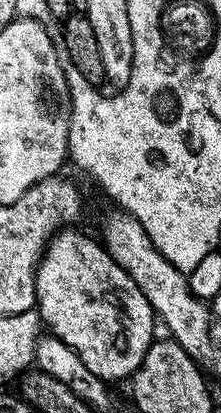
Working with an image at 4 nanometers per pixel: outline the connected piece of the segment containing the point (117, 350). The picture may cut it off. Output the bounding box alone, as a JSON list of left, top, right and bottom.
[35,228,155,384]

